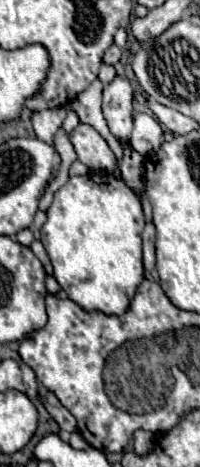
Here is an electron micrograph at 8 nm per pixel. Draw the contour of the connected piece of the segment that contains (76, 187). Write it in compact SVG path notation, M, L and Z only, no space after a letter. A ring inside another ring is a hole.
M88 173L84 177L70 177L64 187L54 193L48 219L42 225L42 243L52 261L54 277L68 297L84 311L102 311L106 315L122 315L132 303L138 285L144 279L142 269L142 239L140 233L146 225L138 195L114 175Z

